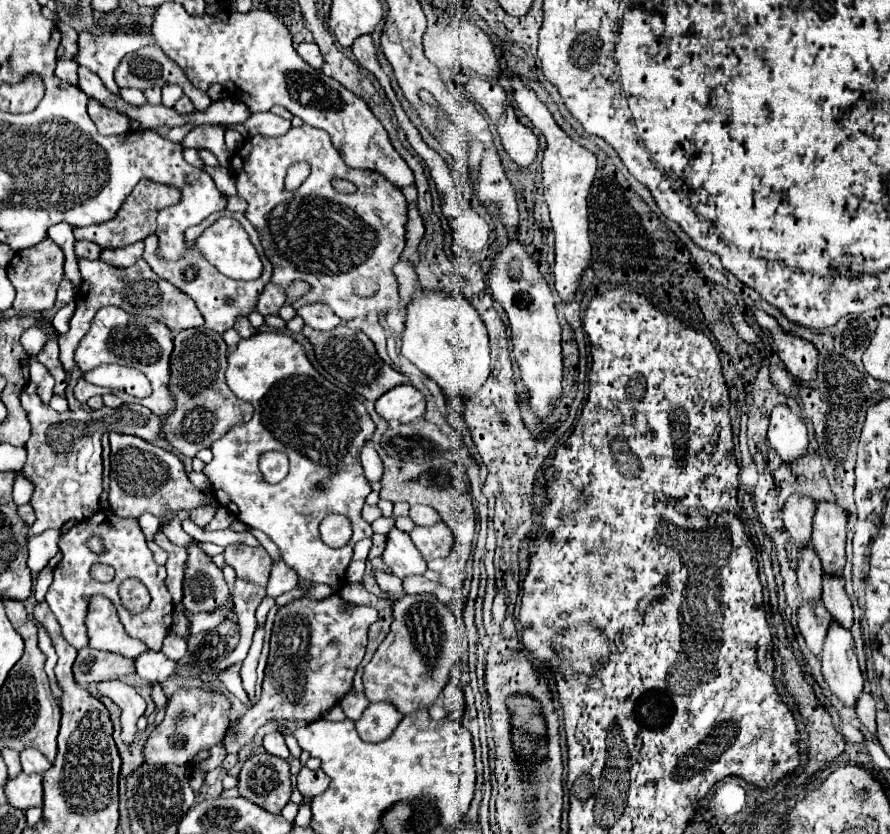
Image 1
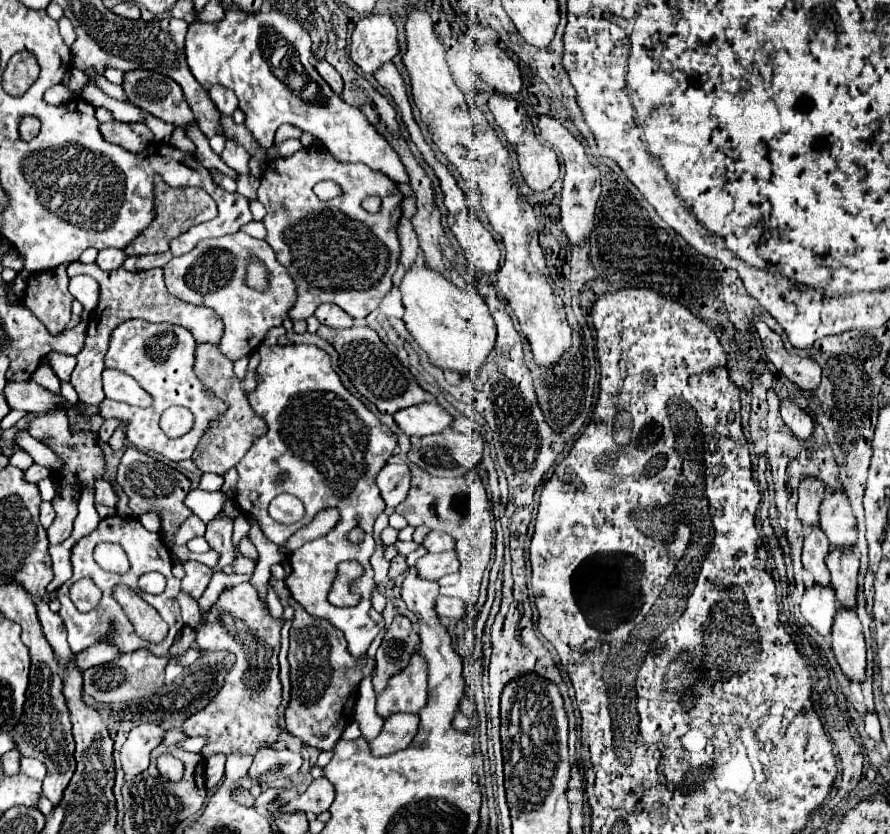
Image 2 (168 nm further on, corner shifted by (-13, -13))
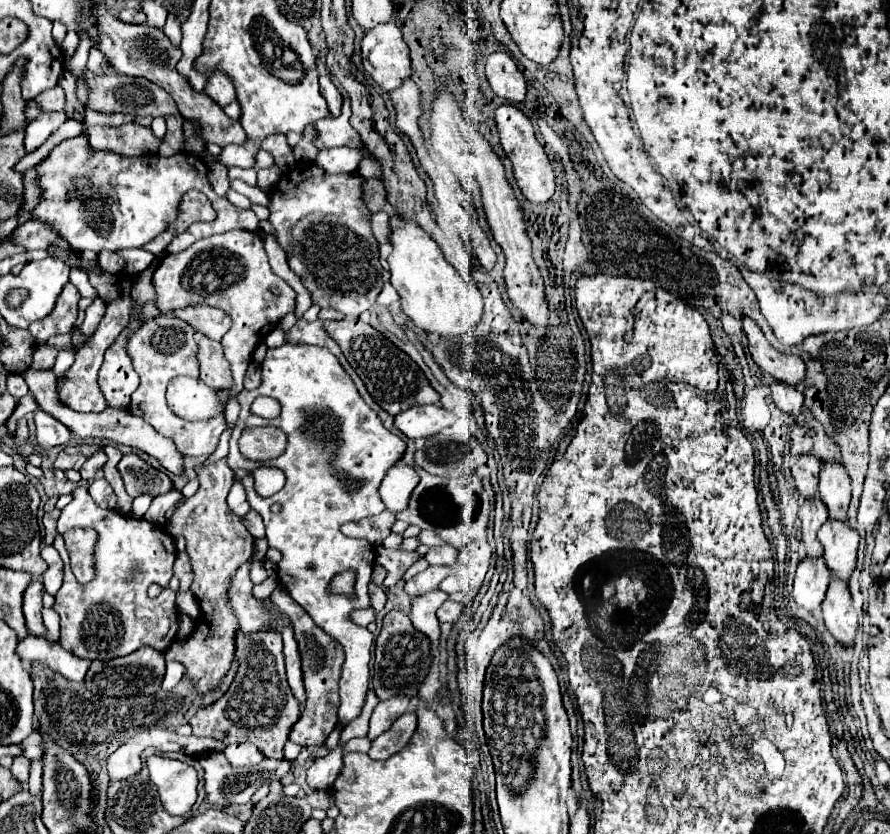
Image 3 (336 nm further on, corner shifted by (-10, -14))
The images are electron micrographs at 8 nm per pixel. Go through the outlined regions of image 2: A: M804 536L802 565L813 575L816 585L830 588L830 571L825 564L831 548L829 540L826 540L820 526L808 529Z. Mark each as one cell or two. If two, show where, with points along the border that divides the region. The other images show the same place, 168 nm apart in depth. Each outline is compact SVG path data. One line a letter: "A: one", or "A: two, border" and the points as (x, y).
A: one

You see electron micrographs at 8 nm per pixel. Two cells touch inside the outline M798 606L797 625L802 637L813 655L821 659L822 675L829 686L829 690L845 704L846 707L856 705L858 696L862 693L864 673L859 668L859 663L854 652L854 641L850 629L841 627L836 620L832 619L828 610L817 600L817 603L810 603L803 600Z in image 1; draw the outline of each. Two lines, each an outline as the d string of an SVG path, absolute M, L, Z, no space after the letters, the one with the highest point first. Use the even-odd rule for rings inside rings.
M803 600L798 606L797 625L802 637L813 655L820 655L823 650L824 639L826 639L828 626L832 623L832 616L828 610L817 600L817 603L810 603Z
M836 620L828 626L822 653L819 656L822 675L829 690L845 704L856 705L862 693L864 673L854 652L854 641L850 629L841 627Z

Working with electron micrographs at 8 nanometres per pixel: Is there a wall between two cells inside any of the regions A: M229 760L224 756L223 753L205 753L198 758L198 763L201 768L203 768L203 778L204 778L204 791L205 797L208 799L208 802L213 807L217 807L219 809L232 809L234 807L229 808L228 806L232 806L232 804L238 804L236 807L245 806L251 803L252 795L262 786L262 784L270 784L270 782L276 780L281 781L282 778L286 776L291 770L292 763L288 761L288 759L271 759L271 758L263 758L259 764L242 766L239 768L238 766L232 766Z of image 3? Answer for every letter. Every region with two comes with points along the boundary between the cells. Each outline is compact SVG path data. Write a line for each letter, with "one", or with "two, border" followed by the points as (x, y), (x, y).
A: one

